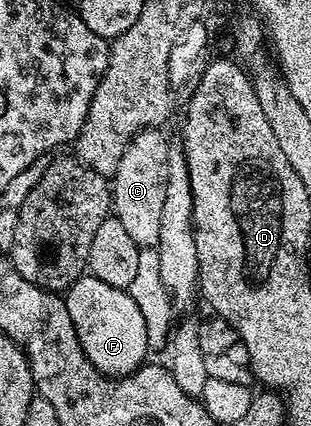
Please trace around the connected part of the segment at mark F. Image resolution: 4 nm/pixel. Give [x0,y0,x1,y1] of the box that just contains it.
[64,275,150,377]

